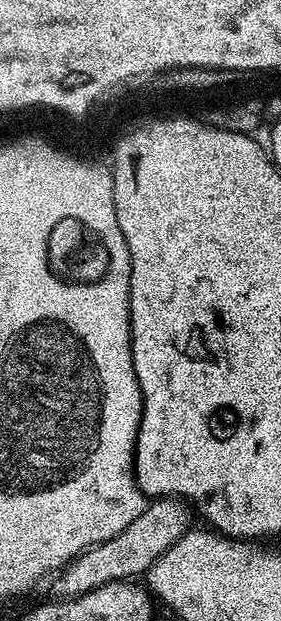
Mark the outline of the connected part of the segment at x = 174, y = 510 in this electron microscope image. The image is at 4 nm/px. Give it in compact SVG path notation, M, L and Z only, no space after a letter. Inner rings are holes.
M158 498L145 505L138 520L126 524L118 536L102 544L84 550L73 562L69 562L59 574L55 575L56 590L61 599L77 598L79 594L102 588L111 582L136 580L147 575L148 569L162 556L183 534L187 534L193 525L194 514L181 499ZM188 508L188 510L187 510ZM192 522L192 523L191 523Z

